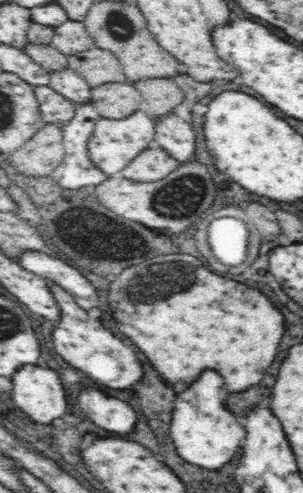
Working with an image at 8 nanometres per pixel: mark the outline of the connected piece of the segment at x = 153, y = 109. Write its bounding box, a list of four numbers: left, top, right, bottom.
[134,79,184,118]

